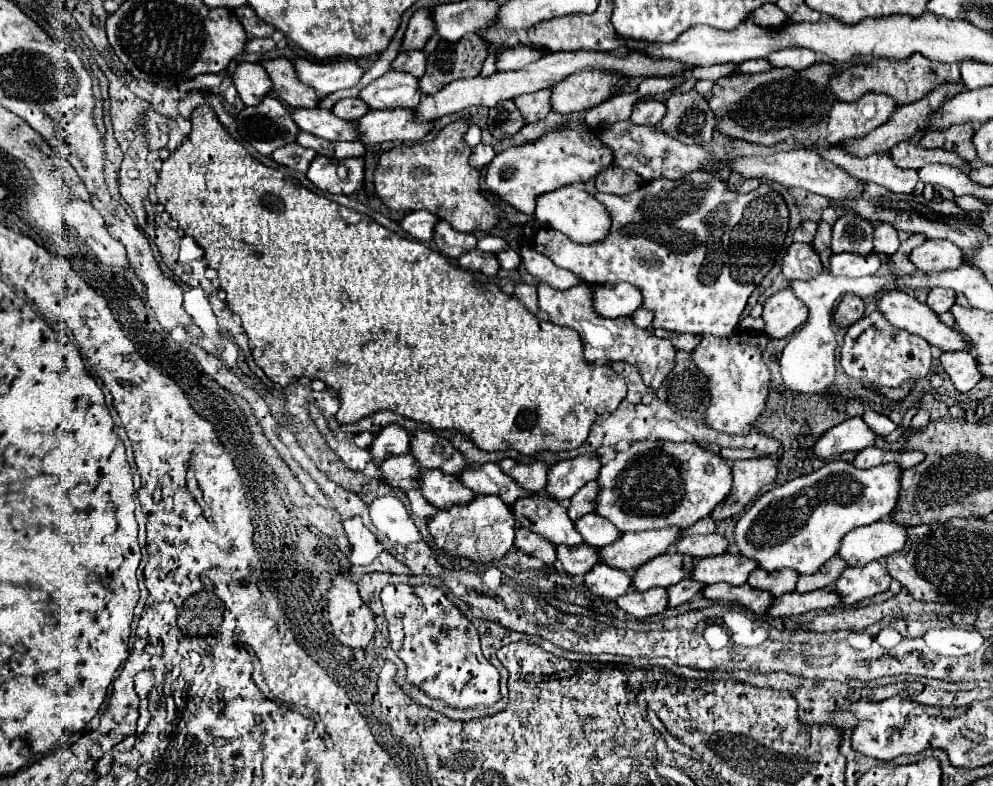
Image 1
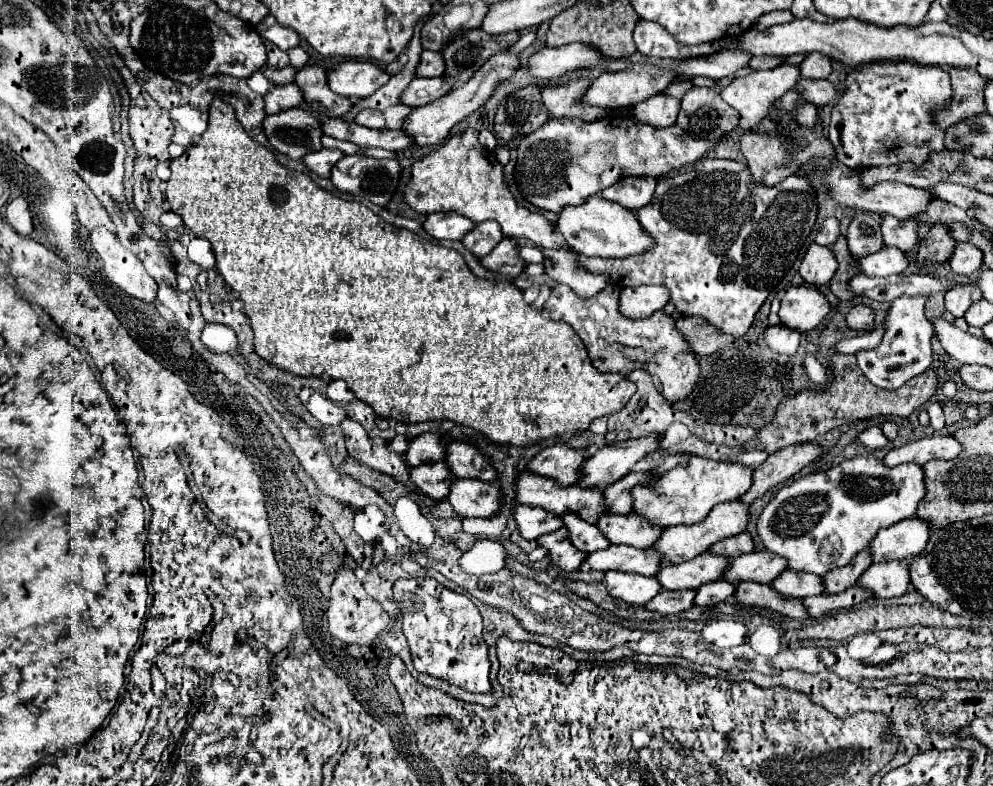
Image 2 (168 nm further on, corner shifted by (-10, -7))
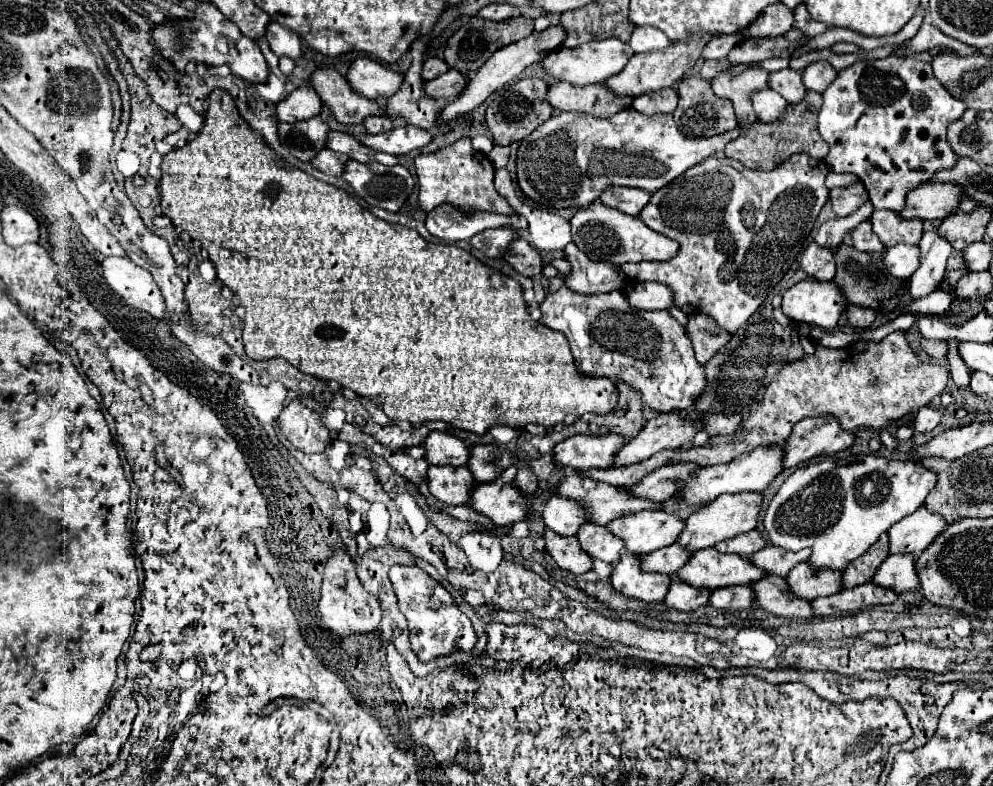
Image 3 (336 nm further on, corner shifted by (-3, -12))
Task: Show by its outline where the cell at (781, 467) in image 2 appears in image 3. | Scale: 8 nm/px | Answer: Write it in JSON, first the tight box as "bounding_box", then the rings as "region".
{"bounding_box":[783,415,853,469],"region":[[[831,415],[805,417],[793,427],[793,433],[787,439],[787,453],[783,463],[789,469],[813,457],[847,451],[853,445],[853,439],[853,431],[843,429]]]}

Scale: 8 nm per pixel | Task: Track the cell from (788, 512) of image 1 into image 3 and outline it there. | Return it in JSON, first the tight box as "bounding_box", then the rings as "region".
{"bounding_box":[765,455,937,571],"region":[[[851,455],[847,459],[823,459],[823,461],[815,461],[815,463],[807,463],[805,467],[797,469],[793,475],[789,475],[785,479],[785,483],[781,485],[781,489],[777,491],[777,495],[773,497],[773,501],[769,503],[769,509],[767,509],[767,515],[765,515],[765,531],[767,531],[767,539],[771,545],[777,545],[777,547],[783,547],[787,551],[799,551],[803,547],[809,547],[813,553],[811,553],[811,559],[809,563],[819,569],[819,567],[827,567],[827,569],[839,569],[843,571],[851,561],[855,561],[859,555],[863,555],[877,539],[881,533],[885,533],[893,523],[901,521],[903,517],[907,517],[909,513],[913,513],[915,509],[919,509],[923,503],[925,503],[925,497],[929,495],[929,491],[935,487],[937,483],[937,473],[935,471],[929,471],[925,469],[919,461],[897,461],[897,459],[889,459],[889,457],[881,457],[881,455]]]}

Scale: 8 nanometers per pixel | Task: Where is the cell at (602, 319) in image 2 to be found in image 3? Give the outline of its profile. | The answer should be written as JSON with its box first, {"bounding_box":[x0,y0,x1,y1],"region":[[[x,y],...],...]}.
{"bounding_box":[539,287,707,411],"region":[[[561,287],[547,295],[541,313],[539,321],[543,325],[561,331],[569,339],[579,373],[627,383],[641,393],[643,405],[653,411],[689,409],[707,385],[705,367],[695,359],[691,339],[671,313],[635,309],[623,291],[581,295]]]}

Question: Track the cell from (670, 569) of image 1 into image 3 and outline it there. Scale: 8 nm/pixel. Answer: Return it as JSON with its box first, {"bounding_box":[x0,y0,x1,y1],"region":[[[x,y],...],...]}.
{"bounding_box":[673,549,765,587],"region":[[[701,549],[689,559],[689,563],[673,575],[681,581],[689,581],[697,587],[729,587],[729,585],[749,585],[763,579],[765,569],[755,567],[747,557],[737,553],[719,553],[717,549]]]}

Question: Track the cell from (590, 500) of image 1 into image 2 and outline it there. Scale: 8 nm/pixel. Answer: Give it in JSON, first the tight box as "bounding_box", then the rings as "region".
{"bounding_box":[604,472,644,514],"region":[[[630,472],[618,482],[604,488],[606,514],[630,514],[632,510],[630,490],[634,484],[640,484],[640,480],[644,480],[644,472]]]}

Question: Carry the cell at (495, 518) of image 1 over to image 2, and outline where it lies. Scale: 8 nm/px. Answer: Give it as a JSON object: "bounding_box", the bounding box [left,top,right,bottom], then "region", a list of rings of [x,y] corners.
{"bounding_box":[512,504,562,540],"region":[[[516,504],[512,508],[512,516],[524,540],[536,540],[538,536],[550,534],[552,530],[558,530],[562,526],[556,514],[544,512],[542,508],[528,508],[524,504]]]}

